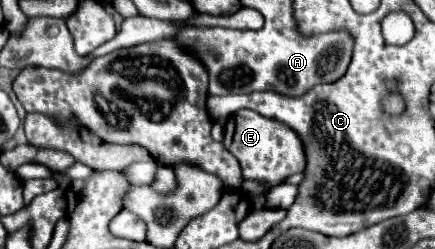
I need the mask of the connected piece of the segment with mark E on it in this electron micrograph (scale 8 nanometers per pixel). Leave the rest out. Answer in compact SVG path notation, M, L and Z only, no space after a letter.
M238 110L228 120L230 122L224 126L224 144L238 158L244 180L256 180L266 184L266 188L274 188L292 174L306 170L304 144L286 124L264 118L254 110Z

